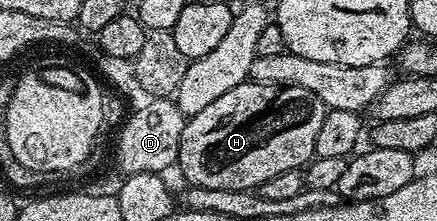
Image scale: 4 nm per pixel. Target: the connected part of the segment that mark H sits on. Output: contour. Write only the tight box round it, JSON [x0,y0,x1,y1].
[178,81,326,191]

